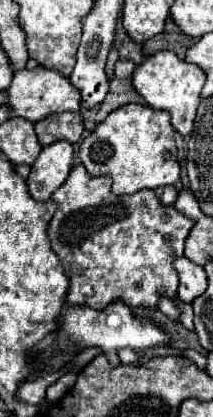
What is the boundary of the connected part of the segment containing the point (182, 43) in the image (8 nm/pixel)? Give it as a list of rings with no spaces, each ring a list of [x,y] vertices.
[[[167,19],[167,25],[165,25],[165,31],[153,39],[149,39],[147,43],[143,43],[143,53],[145,55],[153,55],[157,51],[169,51],[173,49],[181,59],[185,57],[185,51],[195,43],[195,39],[183,35],[183,31],[179,31],[179,27]]]

